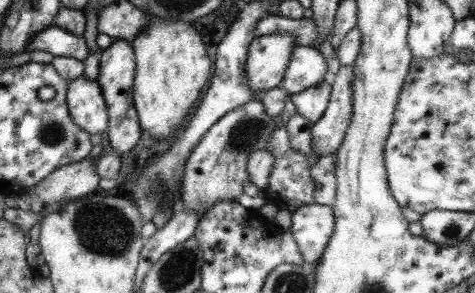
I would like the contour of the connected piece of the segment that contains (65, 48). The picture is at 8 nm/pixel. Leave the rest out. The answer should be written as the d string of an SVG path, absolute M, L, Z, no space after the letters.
M55 25L33 34L29 49L47 51L55 57L71 57L81 61L85 60L89 54L83 37L67 33Z

